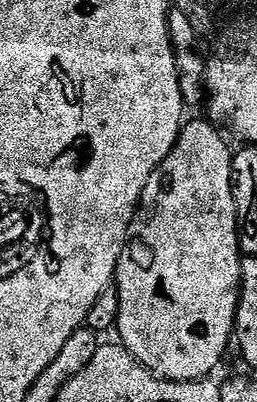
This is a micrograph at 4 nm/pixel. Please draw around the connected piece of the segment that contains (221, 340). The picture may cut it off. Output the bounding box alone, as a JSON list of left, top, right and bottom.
[115,119,241,382]

